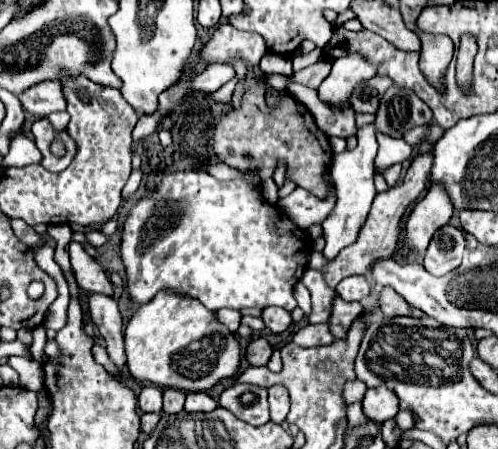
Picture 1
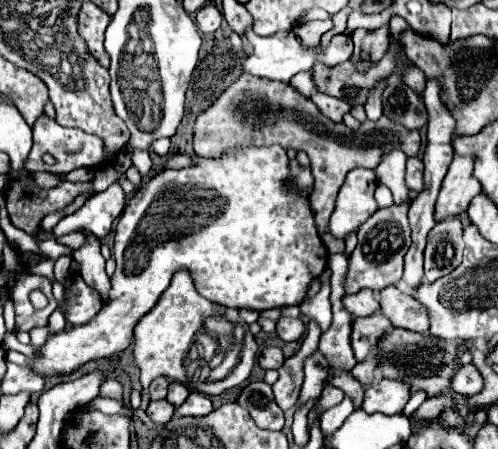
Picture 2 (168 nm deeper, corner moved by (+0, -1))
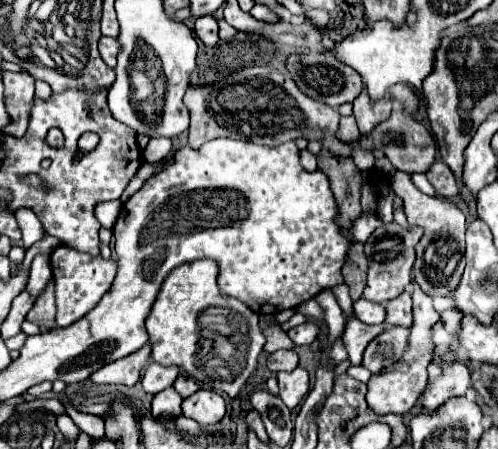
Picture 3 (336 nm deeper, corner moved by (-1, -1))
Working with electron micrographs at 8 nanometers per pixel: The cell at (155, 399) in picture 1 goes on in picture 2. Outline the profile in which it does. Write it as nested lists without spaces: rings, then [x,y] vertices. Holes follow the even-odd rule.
[[[158,377],[156,381],[150,383],[150,399],[164,399],[166,397],[166,391],[168,391],[168,379],[162,379]]]

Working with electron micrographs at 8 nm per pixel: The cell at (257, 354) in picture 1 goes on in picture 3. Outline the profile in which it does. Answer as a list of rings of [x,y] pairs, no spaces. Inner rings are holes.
[[[275,351],[269,355],[267,359],[267,367],[269,371],[273,373],[279,373],[279,371],[291,371],[295,369],[299,363],[299,357],[295,351]]]

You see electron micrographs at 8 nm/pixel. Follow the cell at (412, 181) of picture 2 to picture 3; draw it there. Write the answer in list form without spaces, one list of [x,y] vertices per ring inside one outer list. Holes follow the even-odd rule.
[[[435,161],[425,175],[427,175],[429,183],[435,187],[435,193],[439,197],[455,197],[459,193],[455,175],[443,161]]]

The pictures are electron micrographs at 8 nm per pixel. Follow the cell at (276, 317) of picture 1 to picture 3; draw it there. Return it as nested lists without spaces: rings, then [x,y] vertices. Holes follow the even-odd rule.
[[[305,321],[303,325],[289,329],[287,335],[291,337],[291,341],[295,345],[311,345],[315,341],[315,337],[319,335],[319,325],[313,323],[313,321]]]

